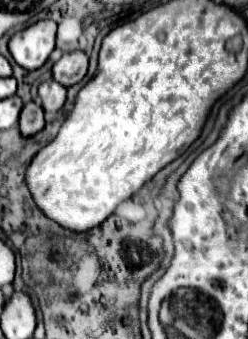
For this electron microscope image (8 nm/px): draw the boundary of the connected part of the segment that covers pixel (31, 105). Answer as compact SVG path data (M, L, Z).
M28 101L20 113L20 133L24 137L38 133L44 127L44 111L34 101Z

